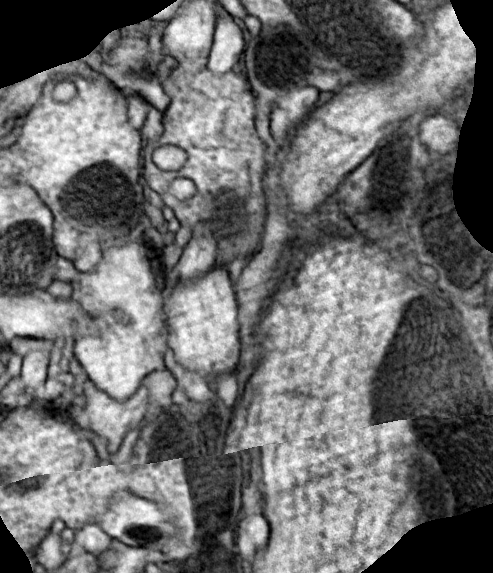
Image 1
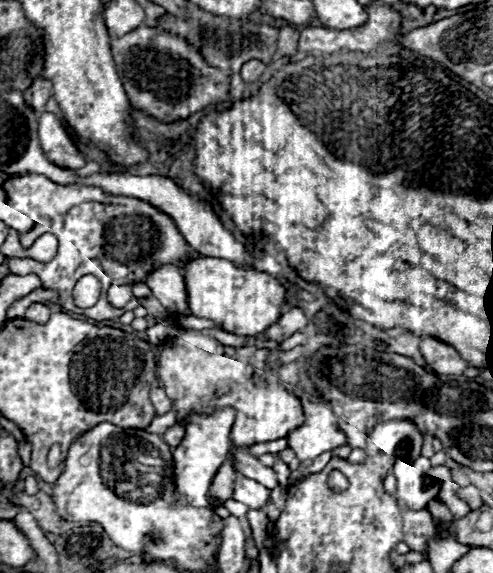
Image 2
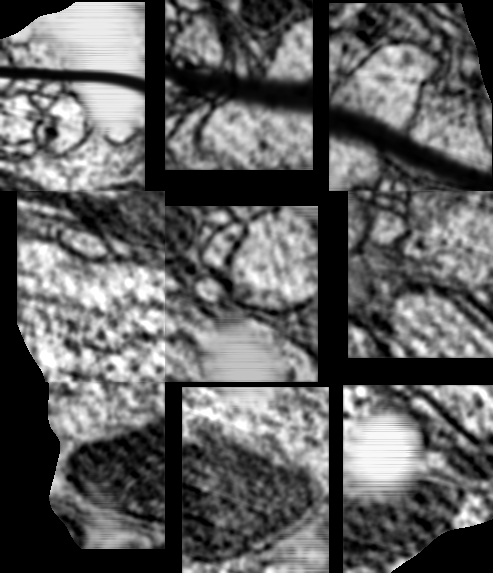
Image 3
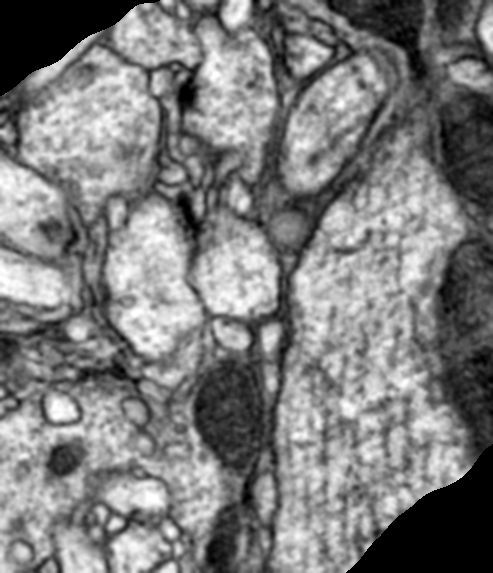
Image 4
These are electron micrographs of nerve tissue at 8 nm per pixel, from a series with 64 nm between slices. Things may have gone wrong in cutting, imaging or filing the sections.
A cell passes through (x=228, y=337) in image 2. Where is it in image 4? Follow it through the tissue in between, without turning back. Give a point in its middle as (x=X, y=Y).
(x=236, y=336)

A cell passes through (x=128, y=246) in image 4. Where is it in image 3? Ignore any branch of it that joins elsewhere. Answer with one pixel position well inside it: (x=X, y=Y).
(x=259, y=126)

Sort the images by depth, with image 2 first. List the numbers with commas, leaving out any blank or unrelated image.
2, 1, 3, 4

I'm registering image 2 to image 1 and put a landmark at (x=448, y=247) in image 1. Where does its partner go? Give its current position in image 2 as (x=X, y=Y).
(x=233, y=38)

